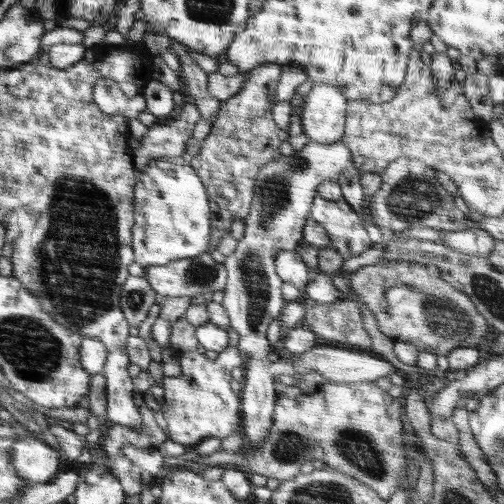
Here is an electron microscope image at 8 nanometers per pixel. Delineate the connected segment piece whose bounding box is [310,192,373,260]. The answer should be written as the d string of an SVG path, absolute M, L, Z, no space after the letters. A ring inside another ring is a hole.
M316 192L310 219L318 222L326 230L331 247L344 260L359 256L373 244L361 219L343 198L338 201L325 200Z

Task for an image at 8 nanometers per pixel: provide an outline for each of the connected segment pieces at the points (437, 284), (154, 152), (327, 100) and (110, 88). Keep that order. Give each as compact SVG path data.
M402 260L394 264L376 262L347 277L352 294L374 313L380 332L393 341L409 342L419 351L432 351L438 356L458 347L479 348L491 334L470 298L424 264Z
M186 90L182 94L186 103L176 120L170 124L152 125L148 133L139 139L140 145L134 149L134 165L139 172L156 160L181 156L185 152L186 141L192 137L192 130L200 119L200 111Z
M314 83L301 107L303 132L320 144L338 142L344 136L347 104L340 87Z
M102 77L96 80L92 90L94 103L106 114L122 113L126 119L137 119L140 112L146 110L146 97L140 93L132 98L122 92L119 84L112 78Z

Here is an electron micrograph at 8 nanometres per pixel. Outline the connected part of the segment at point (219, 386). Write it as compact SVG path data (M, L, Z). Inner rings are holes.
M236 346L226 347L216 359L210 359L194 349L179 353L182 374L164 378L164 404L161 411L168 422L168 438L174 442L195 446L208 437L226 438L242 430L241 398L232 391L232 369L243 367L246 356Z

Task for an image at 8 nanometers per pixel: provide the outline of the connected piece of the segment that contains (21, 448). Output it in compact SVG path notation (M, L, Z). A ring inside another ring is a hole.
M18 435L12 449L12 461L14 470L24 482L50 483L58 474L61 459L45 441L32 435Z

